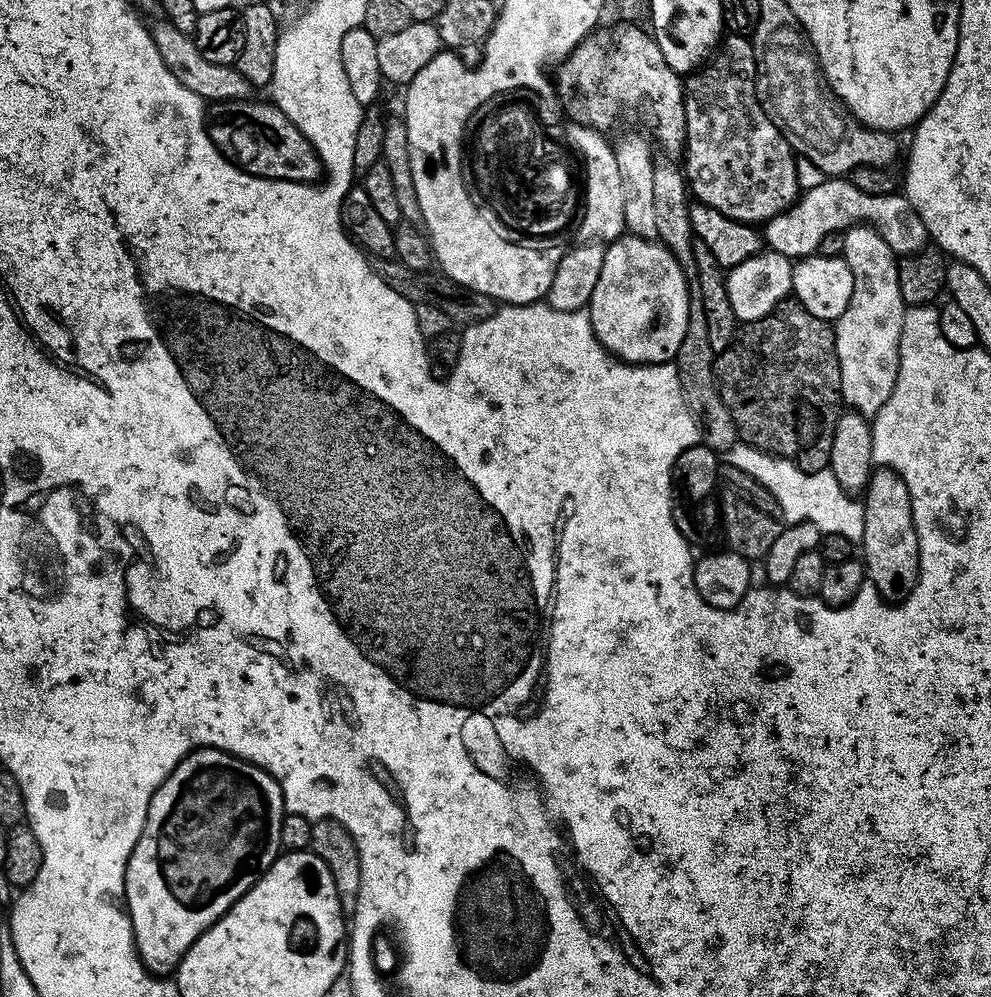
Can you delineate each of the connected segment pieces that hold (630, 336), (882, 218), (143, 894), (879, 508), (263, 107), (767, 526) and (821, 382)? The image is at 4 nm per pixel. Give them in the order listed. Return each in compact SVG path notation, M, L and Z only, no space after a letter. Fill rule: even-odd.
M631 234L611 241L604 249L602 274L586 309L596 340L626 364L675 361L690 318L689 287L682 266L666 245Z
M826 178L820 184L807 189L784 212L770 218L762 228L762 240L771 251L789 258L813 255L827 236L843 234L858 224L867 224L890 246L897 258L915 256L929 247L928 231L918 218L916 205L907 195L896 196L895 191L886 194L866 194L858 190L848 178Z
M197 748L196 751L184 757L180 765L169 774L158 786L154 798L148 807L146 822L138 842L128 859L126 874L124 875L124 898L128 910L128 917L132 920L132 938L136 942L136 951L140 954L140 961L145 968L153 974L175 973L181 958L187 954L188 947L199 938L207 928L216 920L220 920L242 894L246 894L258 882L258 878L270 866L276 857L281 855L280 835L282 834L282 818L286 815L284 810L284 795L278 782L269 772L254 766L249 760L241 760L220 748Z
M877 467L868 480L864 508L862 563L866 569L867 579L883 600L889 602L905 600L914 590L920 577L920 547L914 526L910 490L906 490L906 482L902 482L898 473L891 472L889 468Z
M256 98L213 103L207 109L206 123L214 146L230 163L251 176L299 184L319 181L322 169L314 146L310 146L306 134L286 118L282 109L275 103L267 103L259 104Z
M724 464L720 470L719 496L727 547L749 562L763 561L782 529L782 517L774 498L749 474L728 464Z
M794 298L783 300L770 314L766 314L757 320L749 320L737 331L730 346L722 350L715 357L716 389L720 391L722 402L726 402L726 410L730 410L730 418L734 418L736 435L741 441L756 447L762 452L769 452L773 456L780 456L783 460L794 462L804 472L823 472L828 467L830 458L830 446L834 442L834 426L838 422L842 411L842 397L840 394L840 367L838 366L838 354L836 353L836 330L829 321L822 318L814 318L810 310L806 310Z

